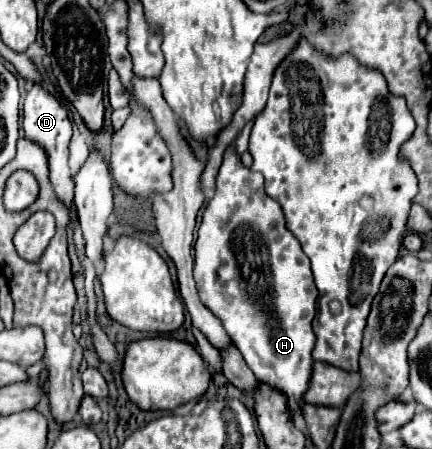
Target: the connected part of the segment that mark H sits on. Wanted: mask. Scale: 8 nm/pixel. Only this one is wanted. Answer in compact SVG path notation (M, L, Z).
M230 146L224 154L224 162L216 176L216 194L204 210L194 252L194 280L200 300L208 310L212 310L212 314L216 314L216 318L220 318L224 330L244 356L258 382L268 382L268 386L276 386L276 390L286 394L292 418L296 418L302 412L304 390L308 390L312 378L312 346L316 346L316 334L312 332L318 298L316 284L312 282L312 270L306 254L284 226L280 204L266 194L262 174L242 166L234 146Z

